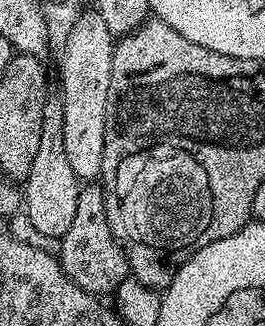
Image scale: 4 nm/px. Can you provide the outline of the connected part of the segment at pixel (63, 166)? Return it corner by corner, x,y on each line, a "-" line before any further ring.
60,94
45,95
42,102
40,143
32,158
32,167
24,179
23,197
24,212
35,225
35,229
44,236
53,238
61,238
72,224
81,190
80,179
72,172
68,156
65,155
63,126
62,96

